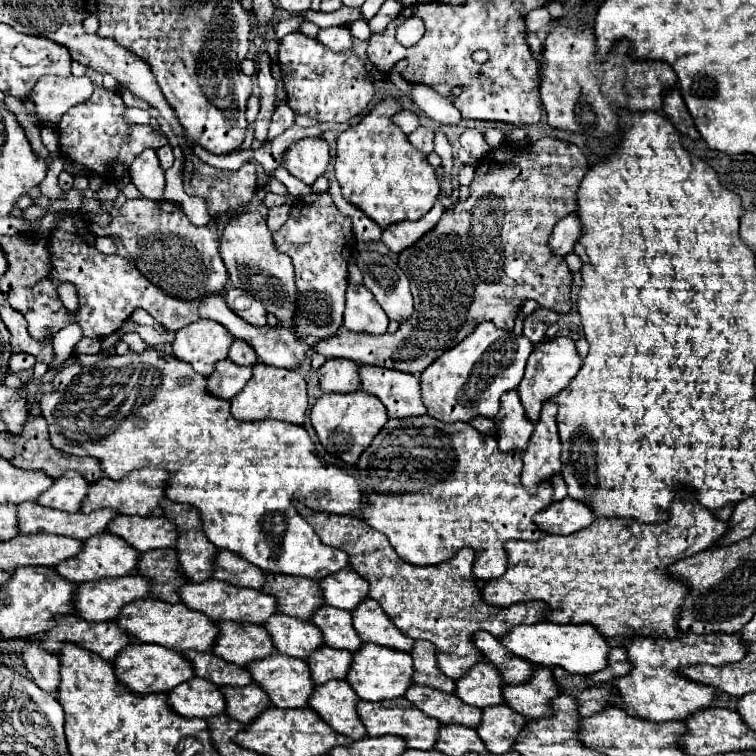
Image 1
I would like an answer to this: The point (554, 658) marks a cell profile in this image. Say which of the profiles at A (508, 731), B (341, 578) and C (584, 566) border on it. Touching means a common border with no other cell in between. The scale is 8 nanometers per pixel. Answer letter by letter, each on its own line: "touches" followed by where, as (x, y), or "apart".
A: apart
B: apart
C: touches (577, 624)

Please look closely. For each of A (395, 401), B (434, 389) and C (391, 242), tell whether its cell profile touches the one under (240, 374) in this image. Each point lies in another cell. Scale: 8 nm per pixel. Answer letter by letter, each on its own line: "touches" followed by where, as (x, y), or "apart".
A: apart
B: apart
C: apart

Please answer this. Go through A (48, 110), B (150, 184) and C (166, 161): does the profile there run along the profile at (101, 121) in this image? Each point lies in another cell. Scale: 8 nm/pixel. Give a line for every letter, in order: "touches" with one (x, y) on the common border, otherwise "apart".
A: touches (75, 105)
B: touches (140, 153)
C: touches (163, 145)

